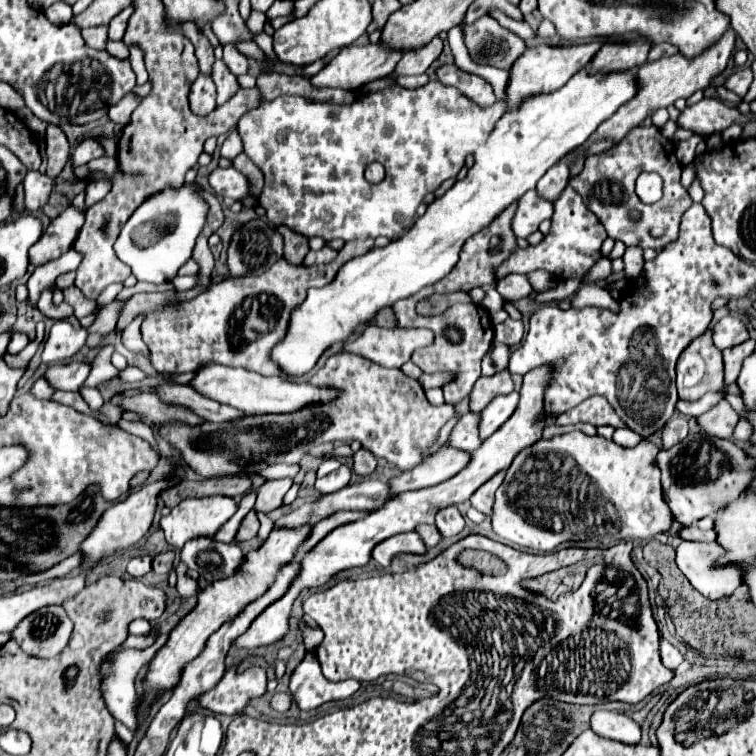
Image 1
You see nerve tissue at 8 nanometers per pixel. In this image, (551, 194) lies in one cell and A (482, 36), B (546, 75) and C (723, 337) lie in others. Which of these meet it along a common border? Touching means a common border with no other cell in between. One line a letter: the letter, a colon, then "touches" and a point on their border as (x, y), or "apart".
A: apart
B: apart
C: apart

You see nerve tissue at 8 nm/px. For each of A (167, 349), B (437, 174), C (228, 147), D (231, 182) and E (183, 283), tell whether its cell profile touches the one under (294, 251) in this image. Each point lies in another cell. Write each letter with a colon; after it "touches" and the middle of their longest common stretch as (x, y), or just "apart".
A: touches (290, 262)
B: touches (294, 231)
C: apart
D: apart
E: apart

